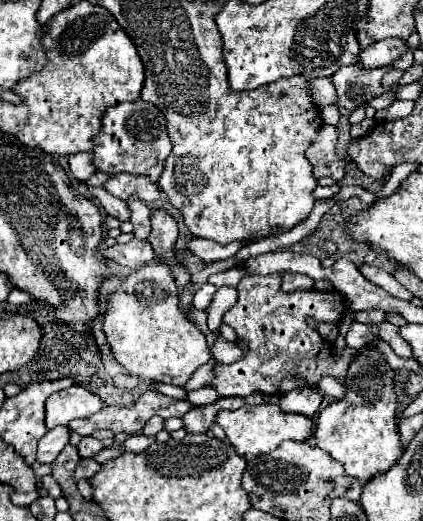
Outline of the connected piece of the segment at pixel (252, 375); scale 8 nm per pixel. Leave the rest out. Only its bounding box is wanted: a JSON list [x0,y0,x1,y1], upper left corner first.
[207,274,357,396]

